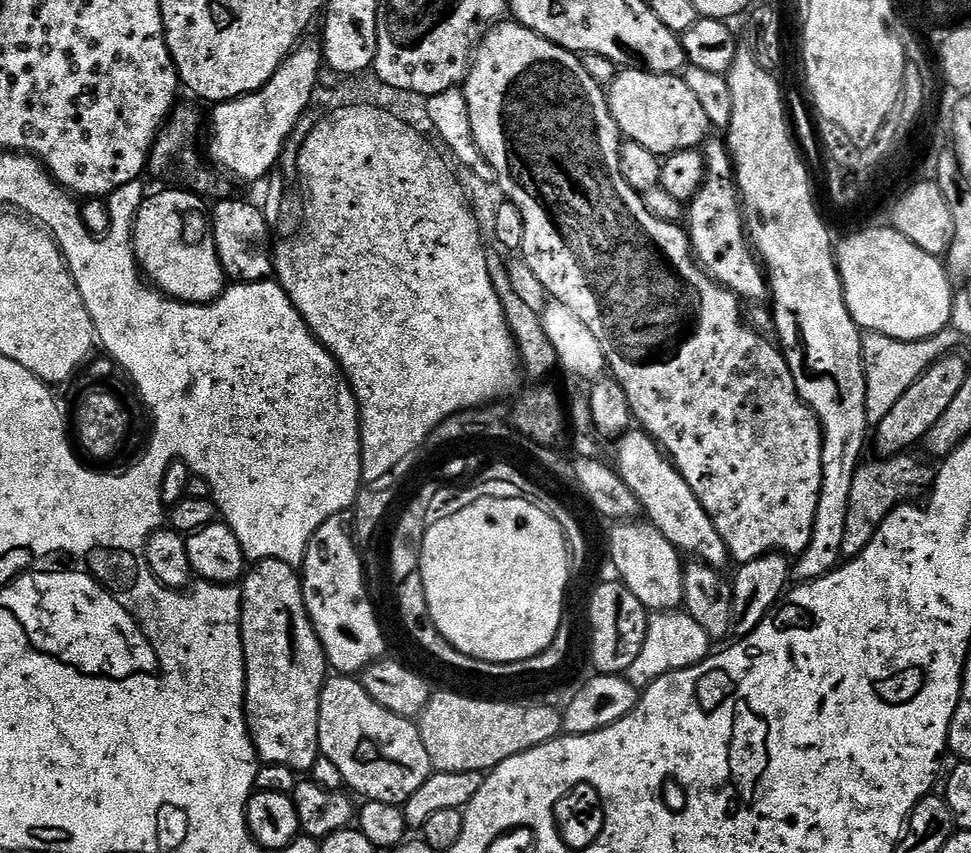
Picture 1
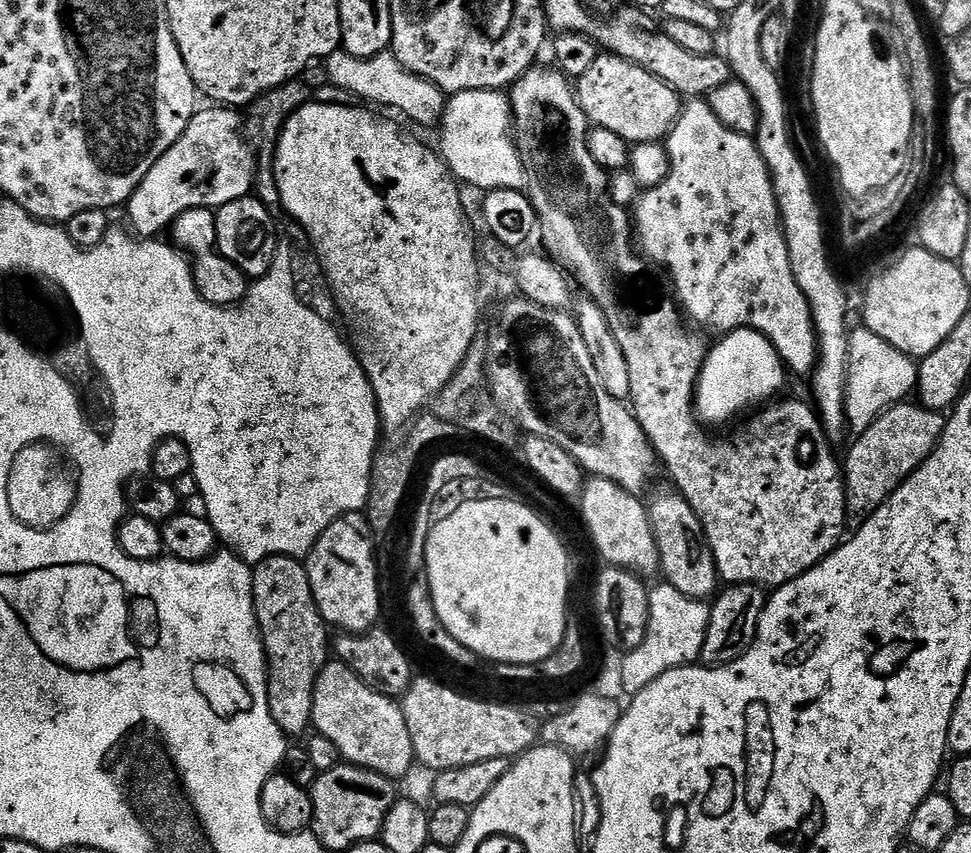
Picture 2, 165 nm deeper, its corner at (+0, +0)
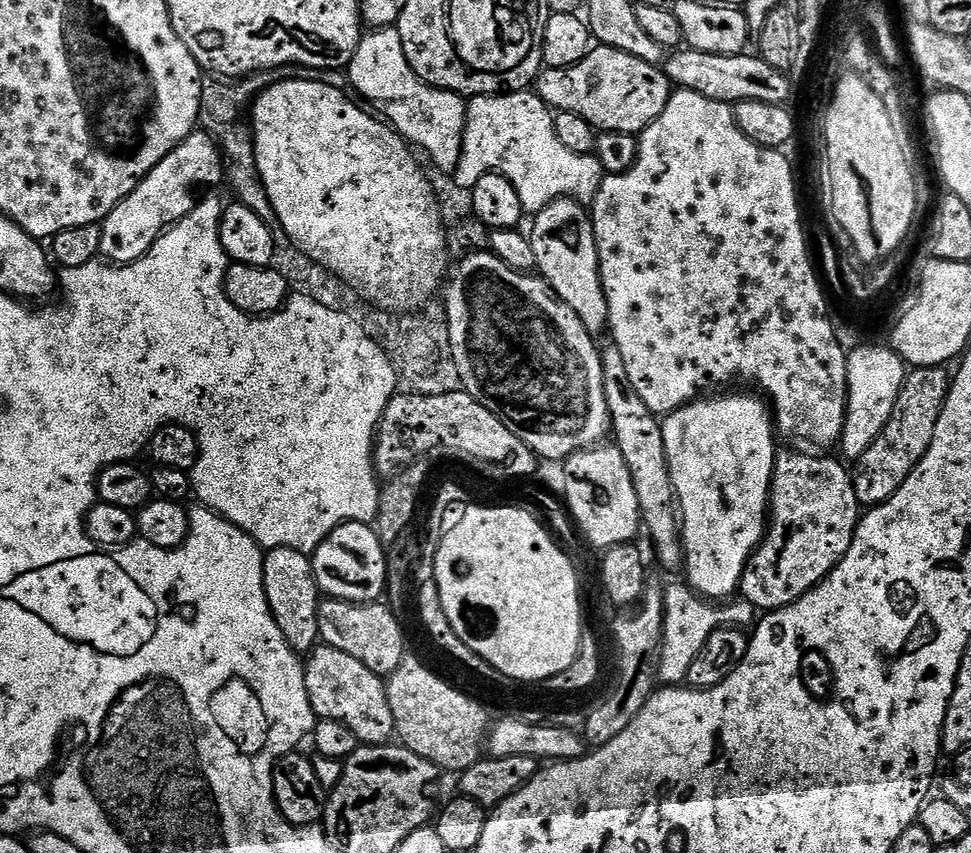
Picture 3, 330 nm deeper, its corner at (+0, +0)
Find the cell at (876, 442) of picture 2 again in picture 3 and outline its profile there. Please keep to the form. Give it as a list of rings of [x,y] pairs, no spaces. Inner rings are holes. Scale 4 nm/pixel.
[[[944,366],[912,368],[905,375],[894,414],[890,414],[890,422],[886,422],[886,430],[882,430],[874,446],[870,446],[870,450],[866,450],[866,454],[855,461],[852,485],[861,506],[875,506],[890,499],[902,486],[902,482],[910,478],[926,450],[930,450],[930,442],[934,442],[934,426],[938,426],[938,418],[948,397],[948,370]]]

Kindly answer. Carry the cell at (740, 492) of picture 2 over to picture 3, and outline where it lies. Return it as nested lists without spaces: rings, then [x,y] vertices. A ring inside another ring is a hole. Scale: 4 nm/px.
[[[784,450],[776,453],[770,501],[771,527],[764,541],[756,547],[752,559],[748,561],[738,589],[739,595],[753,608],[765,613],[793,604],[798,598],[802,598],[802,594],[821,584],[850,550],[850,542],[856,533],[857,524],[860,523],[862,506],[854,494],[852,472],[844,469],[845,465],[839,459],[831,460],[828,454],[816,455],[820,456],[807,456],[804,452]]]

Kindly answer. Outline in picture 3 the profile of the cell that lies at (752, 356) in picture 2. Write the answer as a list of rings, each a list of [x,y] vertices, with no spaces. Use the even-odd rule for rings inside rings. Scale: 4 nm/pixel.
[[[728,390],[725,396],[716,396],[720,394],[708,394],[703,398],[697,398],[692,400],[688,404],[684,404],[678,410],[669,412],[667,416],[663,417],[662,420],[662,442],[666,442],[666,466],[670,466],[670,482],[674,482],[674,490],[676,491],[676,502],[678,505],[678,511],[680,513],[680,522],[682,525],[682,531],[684,534],[684,567],[683,571],[688,572],[688,577],[686,577],[687,583],[694,589],[696,592],[700,593],[701,596],[713,601],[713,602],[724,602],[729,598],[735,597],[737,595],[738,589],[740,587],[740,579],[742,574],[746,570],[748,561],[752,559],[752,556],[756,552],[756,547],[764,541],[764,537],[770,527],[770,501],[772,499],[772,475],[774,474],[774,466],[776,465],[776,453],[778,451],[778,445],[776,445],[776,440],[778,441],[778,432],[774,427],[774,413],[767,403],[759,395],[751,396],[751,391],[740,390],[744,392],[732,392],[736,390]]]

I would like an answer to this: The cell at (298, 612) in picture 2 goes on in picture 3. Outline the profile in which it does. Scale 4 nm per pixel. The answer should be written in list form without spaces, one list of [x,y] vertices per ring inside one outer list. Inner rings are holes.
[[[293,548],[271,549],[264,557],[264,585],[274,622],[278,622],[278,630],[282,630],[286,642],[290,642],[297,654],[311,653],[320,640],[318,606],[322,593],[316,584],[310,556]]]

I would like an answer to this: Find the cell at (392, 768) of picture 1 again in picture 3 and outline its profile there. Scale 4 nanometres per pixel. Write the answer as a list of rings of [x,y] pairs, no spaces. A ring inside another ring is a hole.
[[[327,646],[312,649],[304,664],[306,694],[310,694],[310,706],[322,720],[342,722],[354,730],[361,745],[386,744],[393,739],[396,727],[394,714],[390,714],[390,698],[385,681],[374,670],[366,670],[362,662]]]

